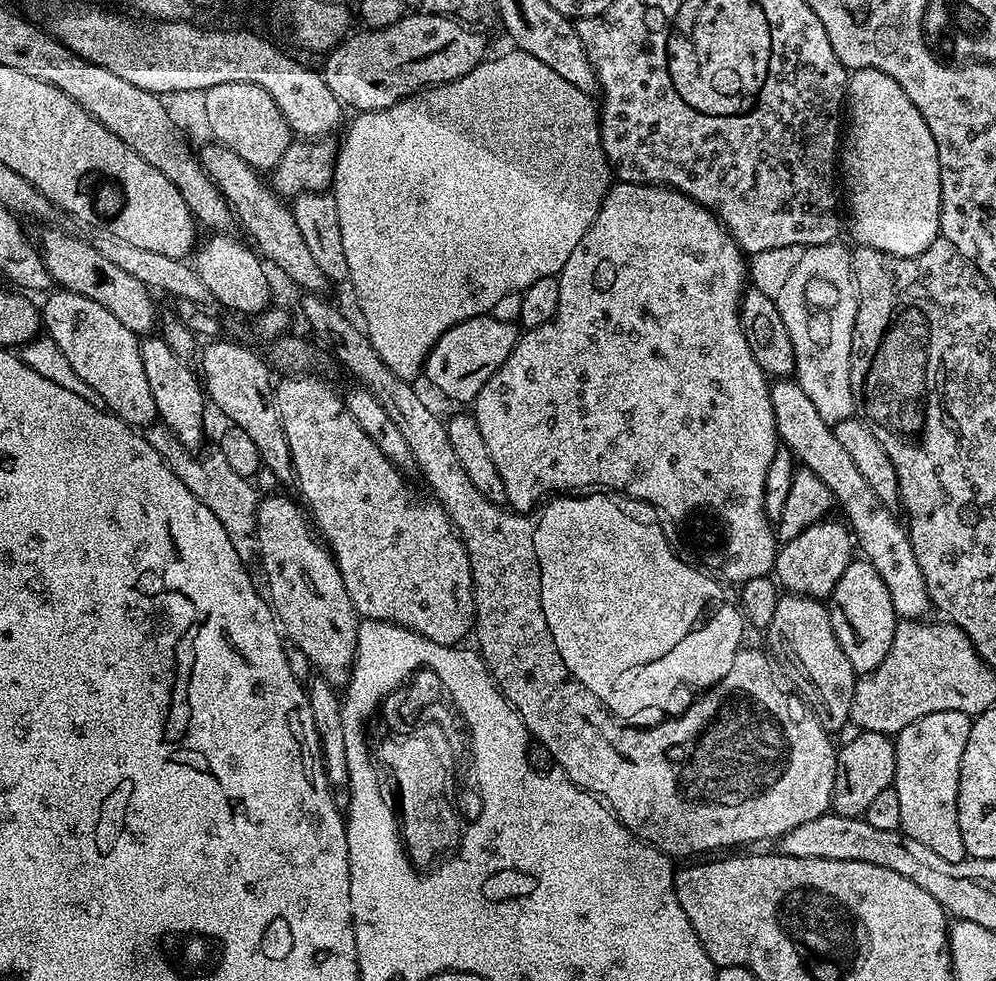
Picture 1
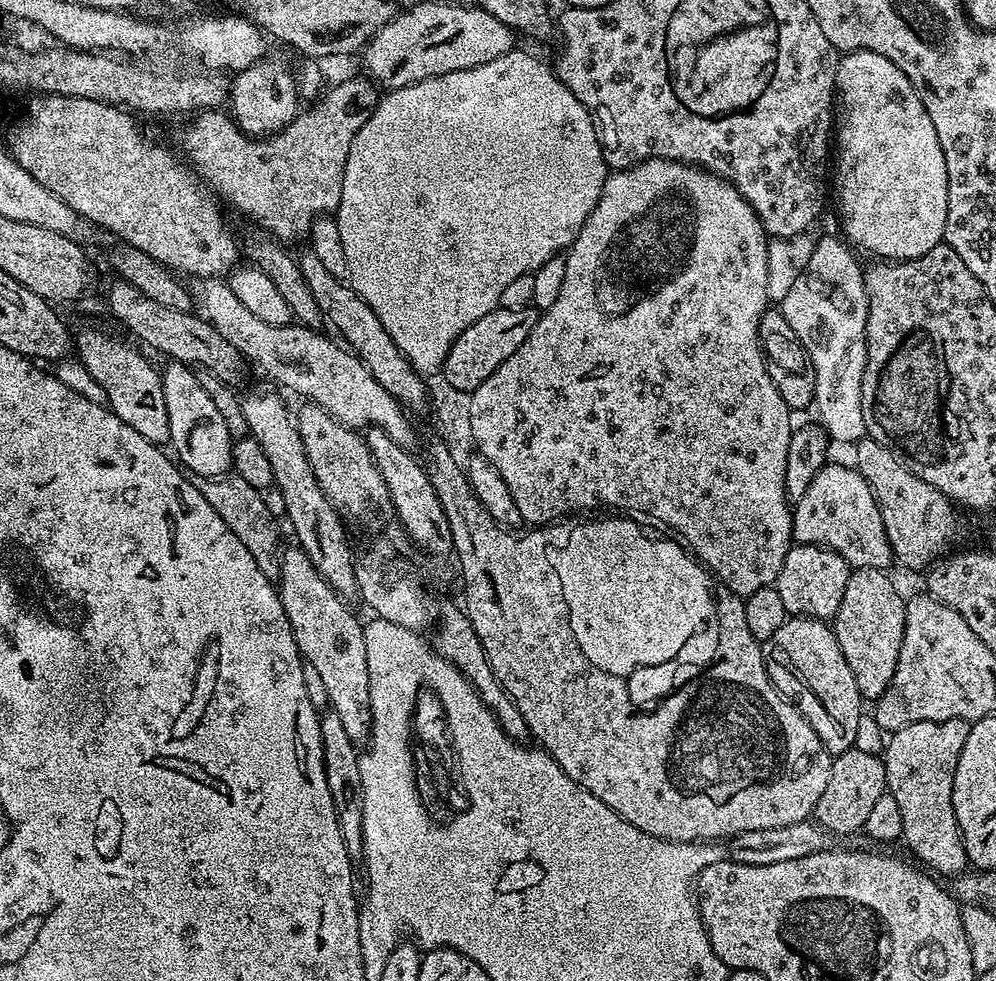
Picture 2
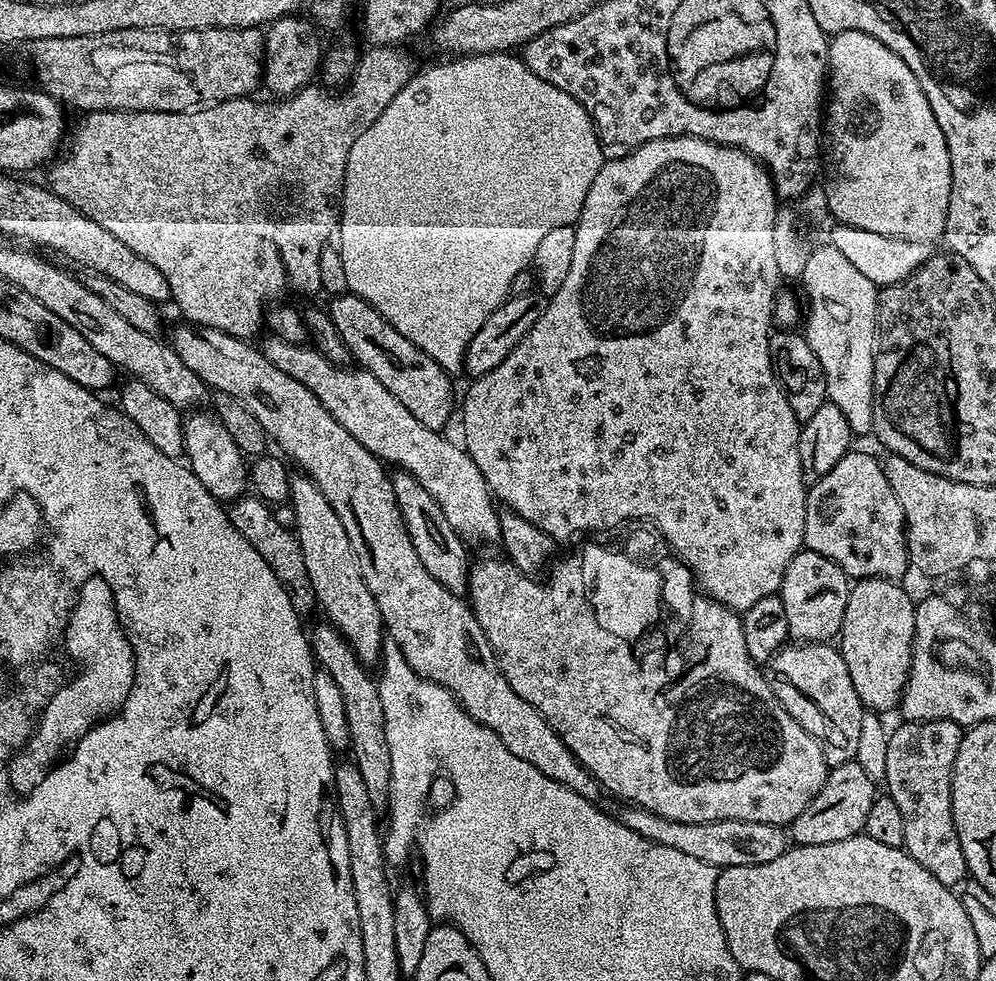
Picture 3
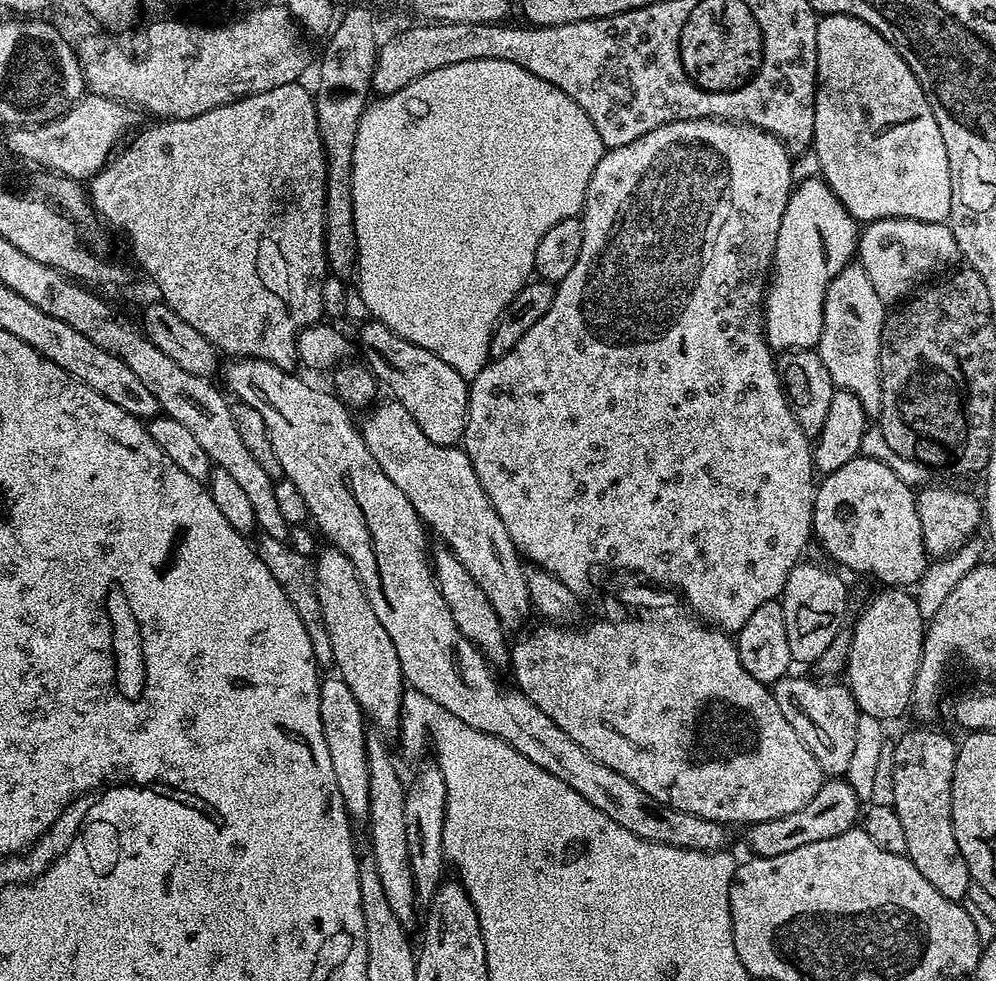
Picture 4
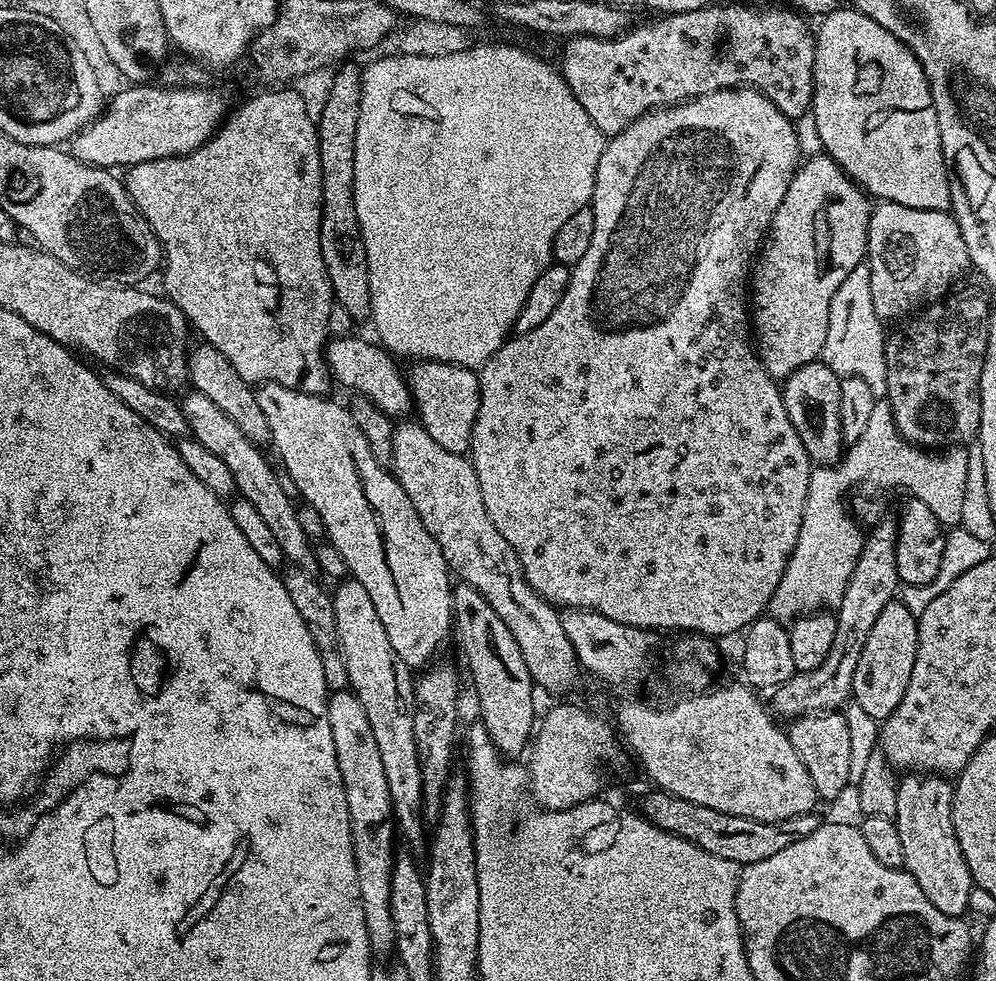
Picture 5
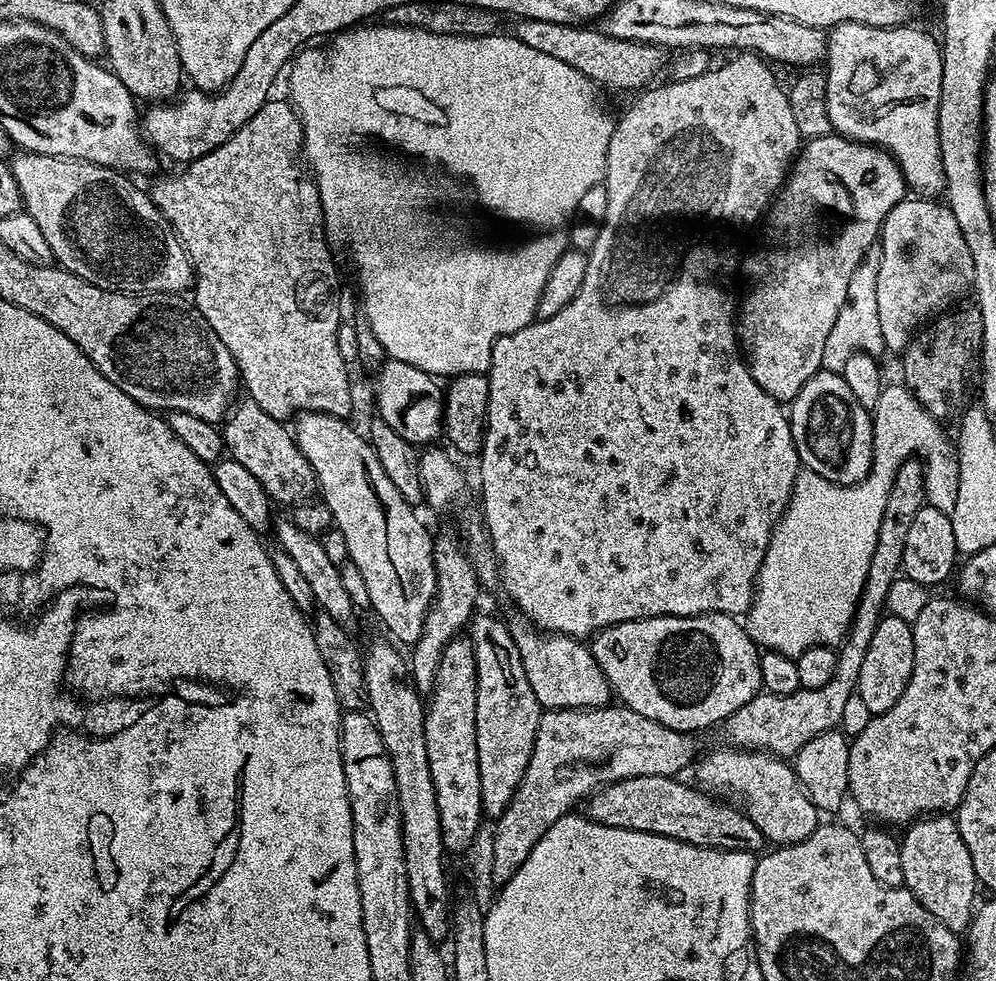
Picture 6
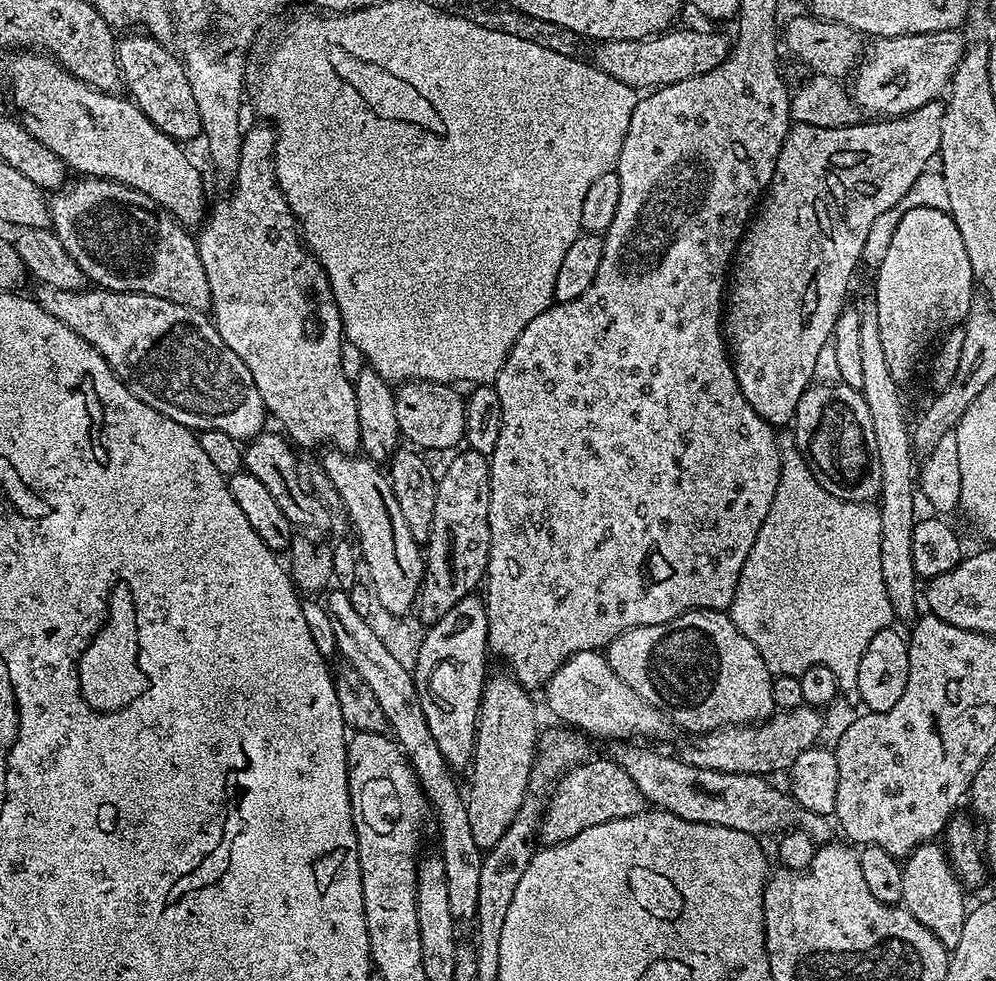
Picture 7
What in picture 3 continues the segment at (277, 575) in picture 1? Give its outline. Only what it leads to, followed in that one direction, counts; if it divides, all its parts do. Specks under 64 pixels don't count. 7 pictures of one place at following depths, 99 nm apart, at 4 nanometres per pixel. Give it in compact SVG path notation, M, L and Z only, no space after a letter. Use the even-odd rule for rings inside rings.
M320 622L316 629L311 629L310 643L312 646L312 655L319 667L330 678L334 678L335 685L338 686L339 693L342 694L342 702L346 706L346 730L350 730L348 739L348 748L352 756L351 763L358 766L359 772L366 785L366 790L370 793L370 802L374 802L377 810L387 809L388 791L390 790L390 745L386 742L386 718L382 718L382 698L378 694L378 683L372 676L369 669L363 662L356 657L354 650L346 642L346 638L327 622Z

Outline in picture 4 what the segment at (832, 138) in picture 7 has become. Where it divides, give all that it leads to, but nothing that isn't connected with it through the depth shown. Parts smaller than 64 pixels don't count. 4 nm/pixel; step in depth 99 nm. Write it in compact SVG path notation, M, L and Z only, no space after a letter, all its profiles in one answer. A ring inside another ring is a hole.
M813 178L809 180L799 181L793 187L790 198L786 202L786 214L782 214L782 226L778 226L778 242L776 243L776 252L772 255L772 270L766 295L764 298L764 334L768 338L768 347L781 352L795 352L798 348L815 349L820 343L820 335L822 334L822 322L824 321L824 299L826 298L826 290L830 286L830 282L847 264L853 263L854 257L858 252L858 221L851 216L846 210L846 206L842 206L842 202L838 202L838 198L830 190L830 186L823 178Z

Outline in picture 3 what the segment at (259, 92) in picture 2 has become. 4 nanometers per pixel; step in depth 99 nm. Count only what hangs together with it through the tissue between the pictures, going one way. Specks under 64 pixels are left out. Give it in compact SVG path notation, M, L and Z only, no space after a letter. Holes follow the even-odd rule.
M289 14L277 18L270 24L264 37L264 74L262 77L263 87L269 88L271 95L276 98L292 96L299 92L307 84L317 79L322 68L322 47L320 48L320 36L317 25L307 15Z

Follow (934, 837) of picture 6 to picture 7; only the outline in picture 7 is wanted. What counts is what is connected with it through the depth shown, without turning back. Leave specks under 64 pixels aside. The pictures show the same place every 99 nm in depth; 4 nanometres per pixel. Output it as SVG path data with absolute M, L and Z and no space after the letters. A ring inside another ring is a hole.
M929 842L918 846L903 861L900 904L949 950L958 946L962 938L962 926L969 913L969 909L964 908L963 890L960 877L952 871L947 851L939 843Z

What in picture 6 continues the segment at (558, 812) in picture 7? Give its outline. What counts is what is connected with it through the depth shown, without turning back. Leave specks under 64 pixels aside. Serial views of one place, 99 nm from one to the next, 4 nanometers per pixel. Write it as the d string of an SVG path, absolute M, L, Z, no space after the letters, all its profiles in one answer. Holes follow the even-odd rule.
M635 776L615 780L613 784L597 788L588 797L586 815L595 824L658 834L699 848L753 854L761 851L760 844L765 843L764 835L760 833L758 826L754 826L747 814L739 807L731 808L728 804L719 804L718 801L711 800L707 791L699 787L691 788L682 781L683 779L670 776Z

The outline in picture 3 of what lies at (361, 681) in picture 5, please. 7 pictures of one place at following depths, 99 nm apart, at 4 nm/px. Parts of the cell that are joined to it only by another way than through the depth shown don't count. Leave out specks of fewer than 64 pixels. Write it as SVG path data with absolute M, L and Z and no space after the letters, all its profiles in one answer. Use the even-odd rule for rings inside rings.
M306 475L291 477L288 499L297 515L294 531L302 546L302 558L306 558L306 574L319 611L324 611L323 619L341 632L365 666L375 665L381 659L386 643L384 619L378 610L378 602L374 602L374 594L370 594L370 586L366 586L362 578L354 546L350 546L350 538L346 538L346 526L342 526L338 514L334 514L334 506L326 502L326 494L322 494Z

